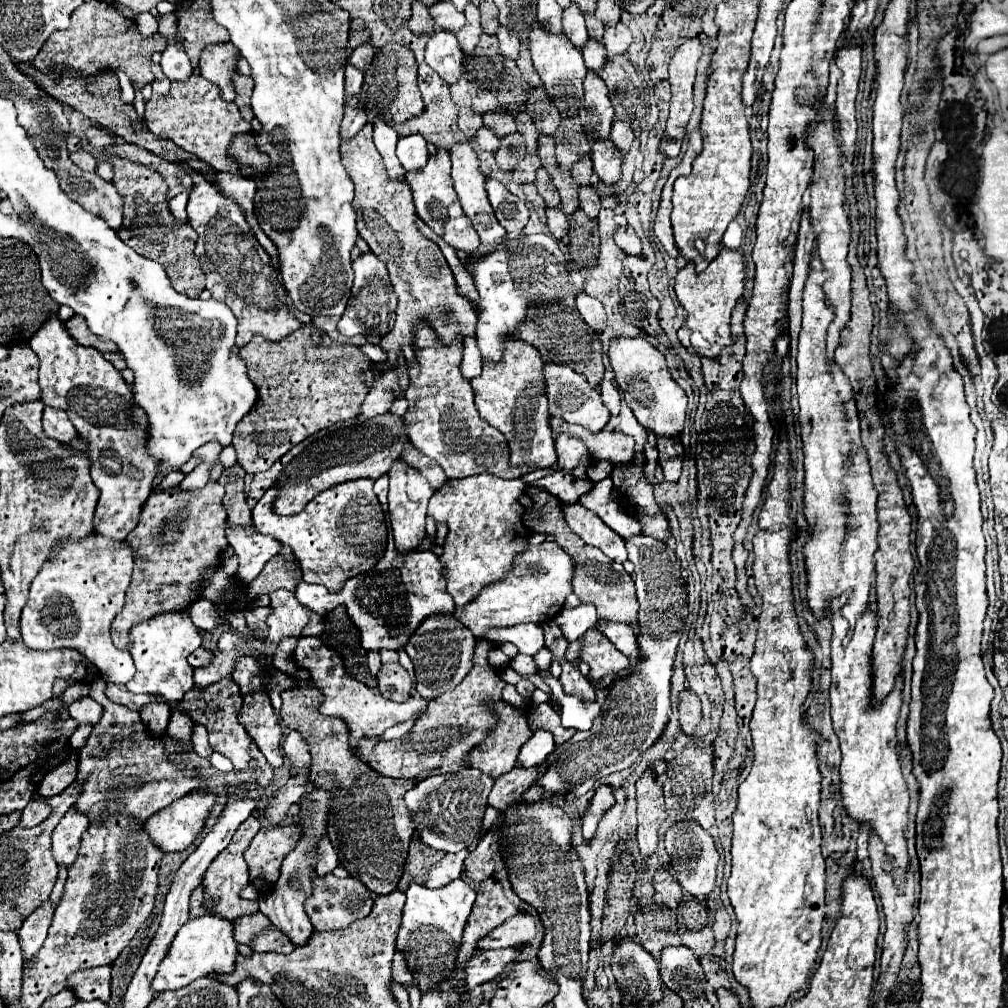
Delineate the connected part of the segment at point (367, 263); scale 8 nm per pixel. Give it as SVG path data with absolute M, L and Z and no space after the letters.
M369 249L365 253L361 253L355 261L353 261L353 269L355 269L355 283L351 289L351 299L349 305L337 325L339 333L353 337L357 333L379 333L379 335L387 335L393 329L393 321L395 321L395 307L397 307L397 295L393 291L393 285L389 281L387 275L387 267L377 259L377 255Z

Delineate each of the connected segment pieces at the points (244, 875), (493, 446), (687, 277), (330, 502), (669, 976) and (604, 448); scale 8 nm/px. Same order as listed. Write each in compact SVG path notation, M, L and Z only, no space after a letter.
M245 819L241 823L241 827L237 829L235 837L231 839L229 847L224 849L215 859L213 863L209 865L207 869L207 875L205 875L205 897L209 901L209 909L217 911L221 917L225 919L235 919L235 917L241 917L241 915L249 915L253 911L259 909L257 901L245 901L239 897L239 891L249 885L249 871L247 871L247 865L245 865L245 859L243 859L243 853L245 849L249 847L249 843L253 841L253 837L257 835L259 831L259 821L257 819Z
M419 319L413 325L413 351L417 365L409 365L409 387L405 391L405 399L409 401L409 409L403 415L403 421L407 425L409 441L427 457L437 461L445 475L449 479L463 479L477 473L491 473L503 479L517 479L521 475L527 475L533 471L533 467L517 465L513 467L509 463L509 445L505 435L491 427L485 419L481 419L479 411L473 403L473 389L469 381L461 375L461 361L463 361L463 337L457 335L449 345L441 341L441 337L435 333L433 325L427 319Z
M721 247L719 255L709 263L709 267L703 273L695 275L693 265L685 265L679 271L679 275L675 277L675 293L679 303L687 311L687 319L677 335L689 353L717 359L723 347L733 345L729 321L735 303L743 295L743 279L745 279L743 255L739 251L729 251L725 247Z
M373 479L339 483L337 487L319 493L301 513L289 517L273 513L271 503L279 489L269 488L253 507L253 527L291 547L303 567L303 579L307 583L323 583L329 589L339 589L349 577L369 571L387 549L385 515L377 495L373 493L373 483Z
M667 945L661 953L659 973L663 983L681 995L683 1001L701 997L705 991L705 975L695 953L685 945Z
M563 423L563 425L555 427L553 431L555 431L555 435L565 431L565 433L571 433L575 437L583 439L595 461L609 459L613 463L619 463L619 461L629 461L629 457L633 457L633 453L635 453L633 437L619 433L619 431L591 433L589 429L585 429L581 425L571 425L571 423Z

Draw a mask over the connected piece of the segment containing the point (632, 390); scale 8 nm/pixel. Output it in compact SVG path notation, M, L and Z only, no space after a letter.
M615 337L609 343L609 361L615 371L615 379L625 395L625 401L637 421L645 429L651 429L655 435L675 437L677 433L681 433L687 409L687 395L671 379L663 353L643 337Z

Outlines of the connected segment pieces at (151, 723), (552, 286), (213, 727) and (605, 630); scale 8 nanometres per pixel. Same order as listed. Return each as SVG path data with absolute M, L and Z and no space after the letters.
M153 701L143 705L141 709L141 719L145 721L147 729L151 729L151 733L155 737L161 737L169 725L169 717L171 717L171 709L165 701Z
M551 235L507 239L487 255L469 255L467 271L471 273L479 291L477 343L481 357L491 361L499 361L501 345L525 319L527 305L575 305L577 293L583 289L583 277L567 267L565 255Z
M231 675L221 677L217 683L209 685L209 699L203 699L203 701L187 701L184 699L180 704L182 709L185 709L191 715L193 723L201 723L201 725L207 727L209 743L211 743L213 751L229 757L233 761L235 770L245 769L247 763L251 761L251 751L249 751L251 737L247 735L243 725L237 723L237 715L241 711L241 705L243 705L243 697L241 697L239 685L233 681Z
M599 619L597 621L597 629L621 651L629 657L631 667L637 667L637 661L641 659L637 653L637 635L633 631L631 625L627 623L617 623L617 621L607 621L607 619Z

